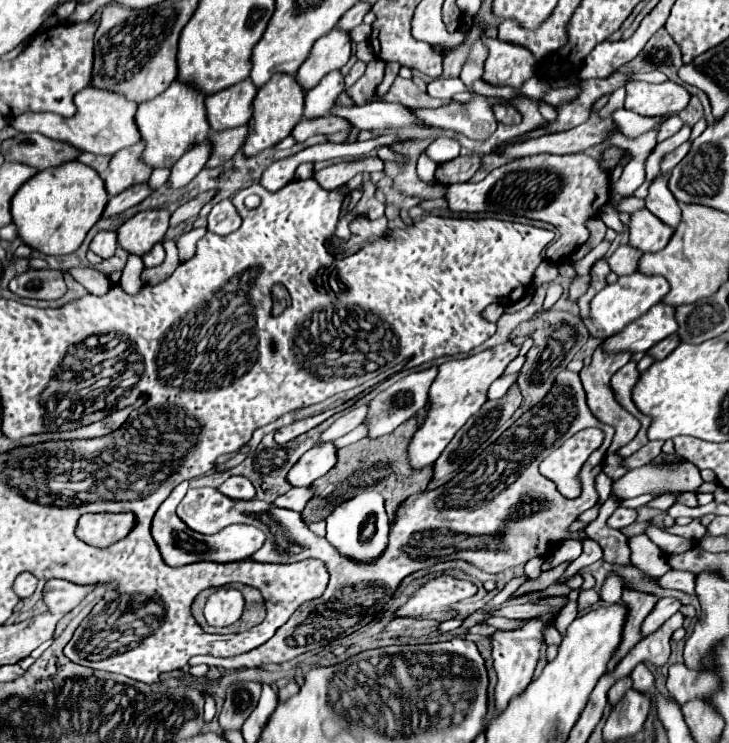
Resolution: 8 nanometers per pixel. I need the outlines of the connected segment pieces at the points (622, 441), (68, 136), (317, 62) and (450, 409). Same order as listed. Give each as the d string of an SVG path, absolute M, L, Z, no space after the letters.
M597 347L595 353L593 353L591 365L589 365L589 367L583 367L583 371L581 371L581 381L583 381L585 393L587 393L587 403L589 403L591 413L593 413L601 423L607 423L607 425L611 425L611 427L615 429L615 437L613 437L613 443L611 443L611 447L609 447L609 453L607 453L607 459L605 459L605 469L603 469L613 481L627 473L627 469L621 467L621 457L615 455L615 451L617 451L619 447L627 445L627 443L637 435L637 431L639 431L639 421L637 421L633 415L629 415L629 413L615 401L613 391L611 391L611 387L609 387L611 375L613 375L617 369L621 369L629 359L631 359L631 355L609 355L609 353L603 353L603 351Z
M85 87L75 95L75 107L77 107L77 113L69 119L61 115L49 115L49 113L25 113L25 115L13 117L9 123L21 133L41 133L49 139L69 143L79 151L87 151L93 155L115 155L117 151L139 143L141 137L135 125L137 103L127 101L123 95Z
M335 27L321 39L317 39L309 59L295 73L295 79L303 87L303 91L309 91L327 73L339 71L349 61L349 57L351 57L351 39L345 31L339 31Z
M509 341L503 345L495 345L487 351L475 353L471 357L451 359L451 361L445 361L439 365L439 373L437 373L437 377L431 385L431 391L429 391L427 417L413 433L411 443L407 447L407 459L415 471L425 469L437 461L443 447L447 447L447 443L455 437L455 433L463 427L463 423L471 415L475 415L481 409L481 405L487 401L489 385L497 377L501 377L501 373L509 365L509 361L513 361L519 355L519 349L521 349L519 345L513 345Z

